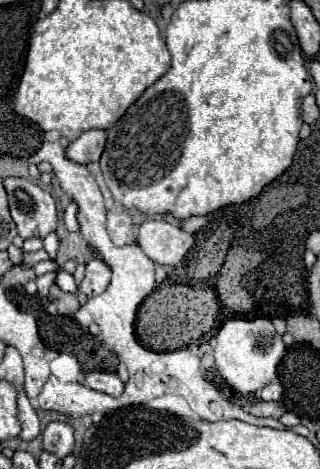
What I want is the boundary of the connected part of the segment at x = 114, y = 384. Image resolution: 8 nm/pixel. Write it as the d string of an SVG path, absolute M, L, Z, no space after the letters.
M89 372L85 376L85 386L109 396L121 396L123 394L123 382L117 374L111 372Z

